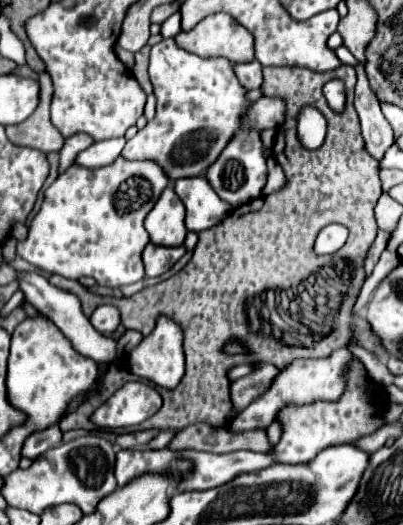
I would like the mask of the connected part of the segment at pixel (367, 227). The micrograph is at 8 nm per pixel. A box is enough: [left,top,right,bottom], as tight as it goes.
[50,65,383,431]

